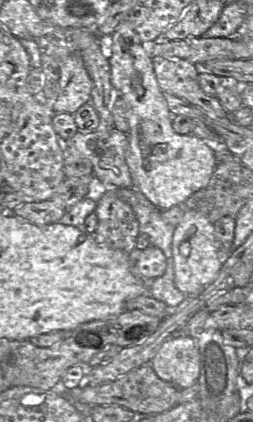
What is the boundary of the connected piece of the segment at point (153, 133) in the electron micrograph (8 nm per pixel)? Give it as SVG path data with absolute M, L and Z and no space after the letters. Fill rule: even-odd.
M126 19L120 23L111 34L112 52L109 56L111 66L111 83L116 94L125 101L128 109L130 130L128 133L128 147L126 163L129 167L135 187L158 209L168 210L192 196L195 192L205 188L218 164L214 151L203 139L193 135L181 135L172 127L172 114L160 88L153 68L153 58L149 48L145 45L132 23Z

